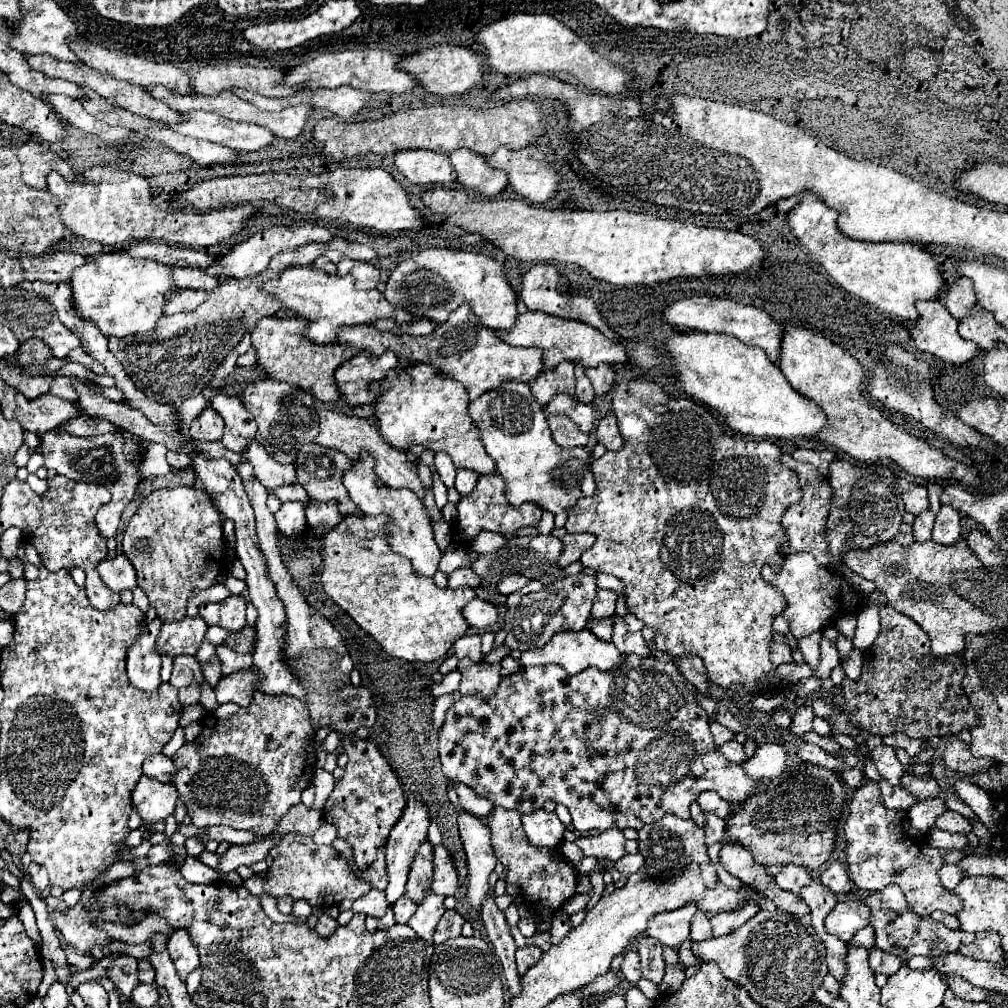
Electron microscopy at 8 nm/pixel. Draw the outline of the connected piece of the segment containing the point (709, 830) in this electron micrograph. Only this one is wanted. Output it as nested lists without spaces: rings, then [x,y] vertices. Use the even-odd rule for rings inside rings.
[[[704,813],[706,815],[706,827],[704,827],[704,833],[706,833],[706,845],[712,847],[716,843],[720,843],[724,839],[724,819],[716,817],[714,813]]]

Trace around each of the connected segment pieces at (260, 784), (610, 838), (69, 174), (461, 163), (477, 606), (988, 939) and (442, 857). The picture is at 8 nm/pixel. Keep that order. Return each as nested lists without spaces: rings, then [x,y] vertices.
[[[256,691],[248,707],[226,703],[206,713],[200,735],[194,741],[184,743],[172,761],[178,771],[170,775],[170,783],[178,789],[180,799],[184,801],[196,827],[226,825],[232,829],[250,829],[256,835],[272,833],[278,819],[292,805],[300,803],[300,795],[312,781],[312,771],[316,769],[316,747],[310,713],[300,699],[296,701],[290,695],[266,695]]]
[[[620,829],[602,831],[596,837],[578,837],[576,845],[586,857],[618,861],[624,855],[624,835]]]
[[[36,139],[24,143],[18,151],[18,157],[20,157],[20,163],[24,165],[22,179],[28,187],[46,189],[46,175],[50,171],[58,171],[66,181],[74,179],[72,167]]]
[[[466,147],[452,151],[450,163],[458,173],[460,185],[468,191],[494,197],[496,193],[504,191],[508,185],[508,177],[504,175],[504,171],[496,171],[494,167],[488,167],[488,157],[476,155]]]
[[[472,599],[466,607],[464,607],[464,617],[466,621],[470,623],[470,627],[476,627],[476,629],[486,629],[486,627],[492,627],[498,623],[498,609],[496,605],[492,605],[490,601],[484,601],[484,599]]]
[[[978,931],[976,941],[960,947],[958,953],[978,961],[1002,961],[1000,935],[996,935],[994,931]]]
[[[444,845],[434,847],[434,875],[430,889],[438,895],[454,895],[458,889],[458,875]]]

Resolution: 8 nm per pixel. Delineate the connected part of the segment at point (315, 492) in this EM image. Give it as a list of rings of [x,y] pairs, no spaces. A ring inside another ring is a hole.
[[[310,443],[310,445],[304,445],[300,449],[300,455],[296,459],[296,483],[306,489],[310,499],[318,499],[318,501],[336,499],[340,503],[340,511],[344,515],[360,515],[362,511],[356,507],[356,503],[352,503],[352,499],[348,497],[346,487],[342,485],[342,473],[350,465],[352,465],[352,459],[348,459],[344,453],[340,453],[336,449],[330,449],[330,447]],[[336,453],[338,453],[338,463],[336,463]]]

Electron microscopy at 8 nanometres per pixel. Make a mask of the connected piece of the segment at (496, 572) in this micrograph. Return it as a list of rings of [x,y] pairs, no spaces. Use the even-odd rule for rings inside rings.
[[[534,535],[534,537],[512,537],[506,541],[506,545],[494,553],[482,553],[472,561],[472,571],[482,579],[480,587],[490,595],[498,595],[498,581],[502,577],[508,577],[512,573],[526,575],[530,579],[540,579],[544,585],[554,583],[556,579],[562,579],[558,575],[564,575],[558,567],[558,555],[562,551],[562,541],[554,535]],[[556,575],[556,577],[552,577]]]

